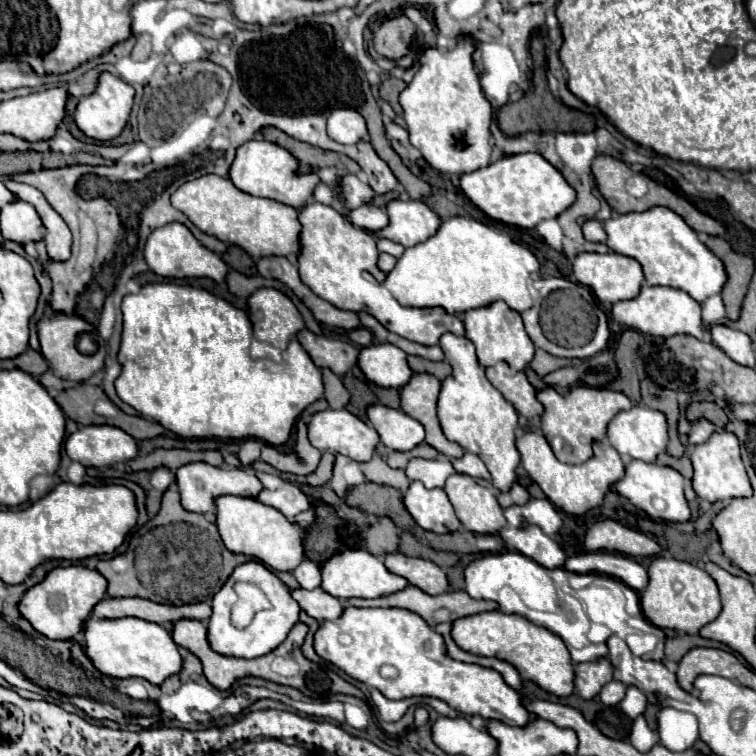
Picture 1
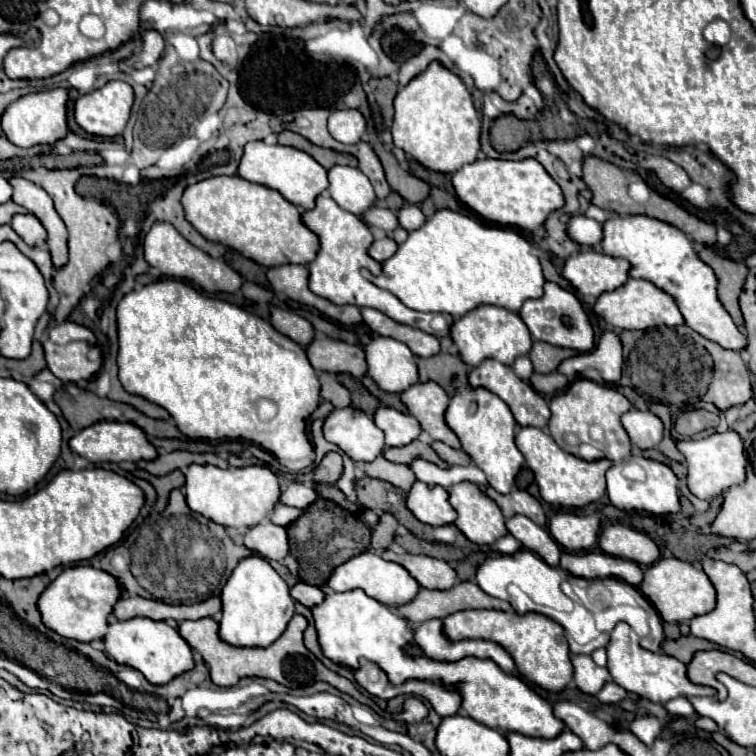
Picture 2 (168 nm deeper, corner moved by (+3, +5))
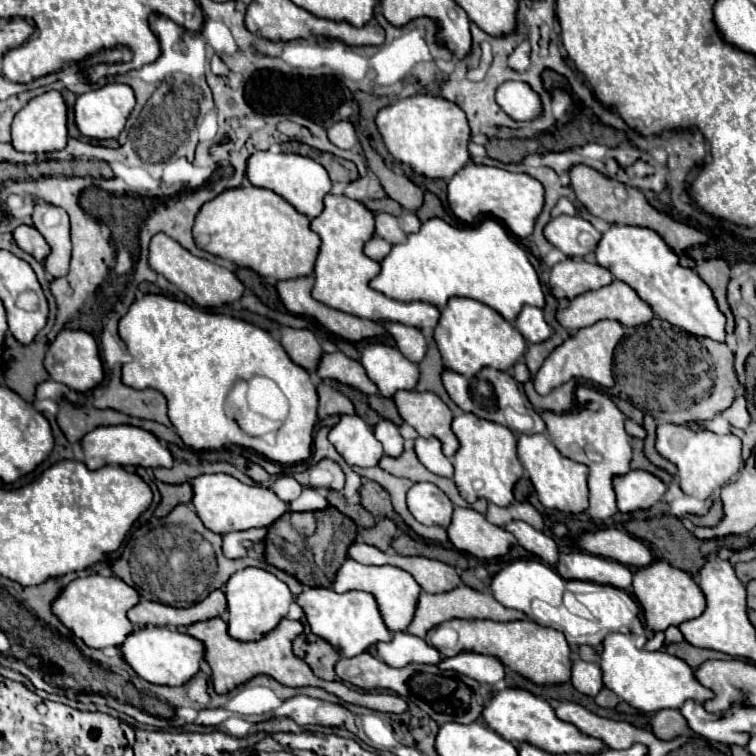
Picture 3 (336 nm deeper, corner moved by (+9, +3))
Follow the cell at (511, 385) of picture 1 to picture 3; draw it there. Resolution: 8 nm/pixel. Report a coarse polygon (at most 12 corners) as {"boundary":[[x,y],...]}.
{"boundary":[[493,367],[475,377],[443,373],[449,397],[481,419],[505,425],[513,407],[533,417],[541,415],[525,403],[515,377]]}

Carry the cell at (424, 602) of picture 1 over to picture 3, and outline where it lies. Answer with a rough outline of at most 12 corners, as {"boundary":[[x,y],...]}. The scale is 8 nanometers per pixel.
{"boundary":[[467,585],[421,593],[407,633],[425,633],[447,619],[515,621],[527,615]]}

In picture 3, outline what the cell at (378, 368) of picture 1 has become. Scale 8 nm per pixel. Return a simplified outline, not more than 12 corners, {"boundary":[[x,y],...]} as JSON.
{"boundary":[[369,343],[361,365],[383,397],[413,389],[419,369],[399,349]]}

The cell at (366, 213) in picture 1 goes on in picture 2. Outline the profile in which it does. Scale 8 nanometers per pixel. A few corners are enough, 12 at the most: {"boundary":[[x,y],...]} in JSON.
{"boundary":[[371,207],[363,215],[365,223],[393,233],[399,219],[389,209]]}

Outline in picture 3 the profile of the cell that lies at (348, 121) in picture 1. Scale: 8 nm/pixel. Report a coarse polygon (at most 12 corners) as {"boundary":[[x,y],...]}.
{"boundary":[[337,121],[327,129],[339,149],[355,149],[357,137],[351,121]]}

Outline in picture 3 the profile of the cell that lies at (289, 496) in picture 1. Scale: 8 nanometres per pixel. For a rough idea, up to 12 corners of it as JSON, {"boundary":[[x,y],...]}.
{"boundary":[[313,487],[289,503],[289,511],[327,507],[325,493]]}

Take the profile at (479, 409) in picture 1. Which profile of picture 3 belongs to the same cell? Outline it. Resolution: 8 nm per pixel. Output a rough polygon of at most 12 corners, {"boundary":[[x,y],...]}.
{"boundary":[[473,413],[453,417],[453,481],[469,503],[513,501],[517,435]]}

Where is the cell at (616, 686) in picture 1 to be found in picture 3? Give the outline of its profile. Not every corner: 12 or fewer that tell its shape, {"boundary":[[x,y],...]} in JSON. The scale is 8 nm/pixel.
{"boundary":[[603,687],[595,697],[599,707],[613,707],[619,703],[611,689]]}

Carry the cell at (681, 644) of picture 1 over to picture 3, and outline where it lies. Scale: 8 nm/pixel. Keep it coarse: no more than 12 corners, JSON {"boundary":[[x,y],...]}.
{"boundary":[[687,641],[665,647],[669,655],[699,667],[707,659],[734,658],[719,651],[695,647]]}

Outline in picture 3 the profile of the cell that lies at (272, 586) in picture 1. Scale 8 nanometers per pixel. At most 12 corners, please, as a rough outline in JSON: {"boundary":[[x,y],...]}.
{"boundary":[[245,567],[225,583],[227,633],[259,641],[287,617],[291,591]]}

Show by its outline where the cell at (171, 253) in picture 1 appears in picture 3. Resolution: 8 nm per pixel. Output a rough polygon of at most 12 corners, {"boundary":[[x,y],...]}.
{"boundary":[[165,233],[149,265],[201,307],[245,291],[233,271],[191,255]]}

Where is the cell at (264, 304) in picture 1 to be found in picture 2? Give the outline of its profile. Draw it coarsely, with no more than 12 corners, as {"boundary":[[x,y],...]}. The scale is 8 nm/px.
{"boundary":[[271,309],[271,325],[301,347],[315,337],[307,319]]}

